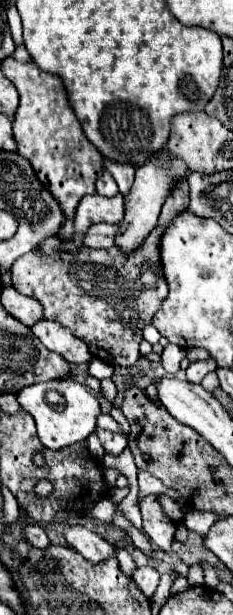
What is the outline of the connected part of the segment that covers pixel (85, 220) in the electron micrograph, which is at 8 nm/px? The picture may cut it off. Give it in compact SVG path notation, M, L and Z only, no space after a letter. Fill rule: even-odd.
M99 194L93 196L85 196L79 206L77 206L77 214L75 214L75 244L81 246L81 238L83 232L99 222L107 222L107 224L119 224L123 220L123 196L117 194L113 198L105 198Z

